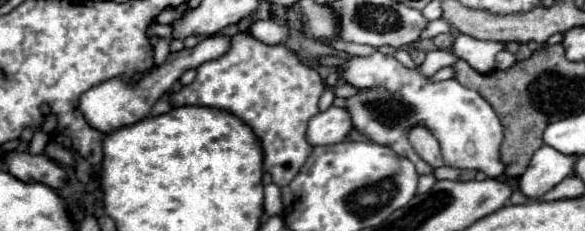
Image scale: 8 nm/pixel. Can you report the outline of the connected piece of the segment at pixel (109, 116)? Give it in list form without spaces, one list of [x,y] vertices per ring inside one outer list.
[[[212,35],[212,37],[206,37],[202,39],[196,47],[192,49],[182,49],[178,53],[170,53],[166,63],[160,65],[160,67],[154,67],[148,75],[144,75],[138,83],[134,85],[126,85],[124,81],[120,79],[110,79],[110,81],[104,81],[92,89],[88,89],[82,97],[80,97],[80,105],[78,109],[82,111],[84,119],[88,121],[88,125],[92,125],[94,129],[102,131],[102,133],[112,133],[116,129],[122,129],[122,127],[128,127],[128,125],[134,125],[138,121],[142,121],[144,117],[150,115],[150,109],[152,105],[164,95],[170,91],[170,87],[180,79],[180,75],[186,71],[186,69],[196,69],[198,65],[206,63],[206,61],[214,61],[218,57],[222,57],[224,53],[230,51],[230,37],[226,35]]]

